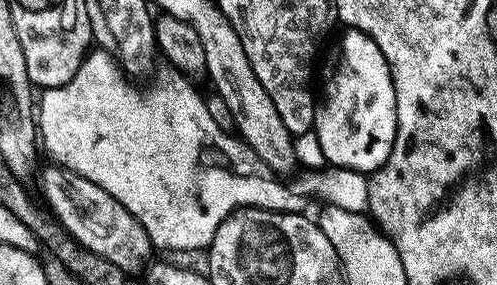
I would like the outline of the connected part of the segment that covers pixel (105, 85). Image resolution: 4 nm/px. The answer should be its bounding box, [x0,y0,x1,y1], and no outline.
[37,49,369,251]

